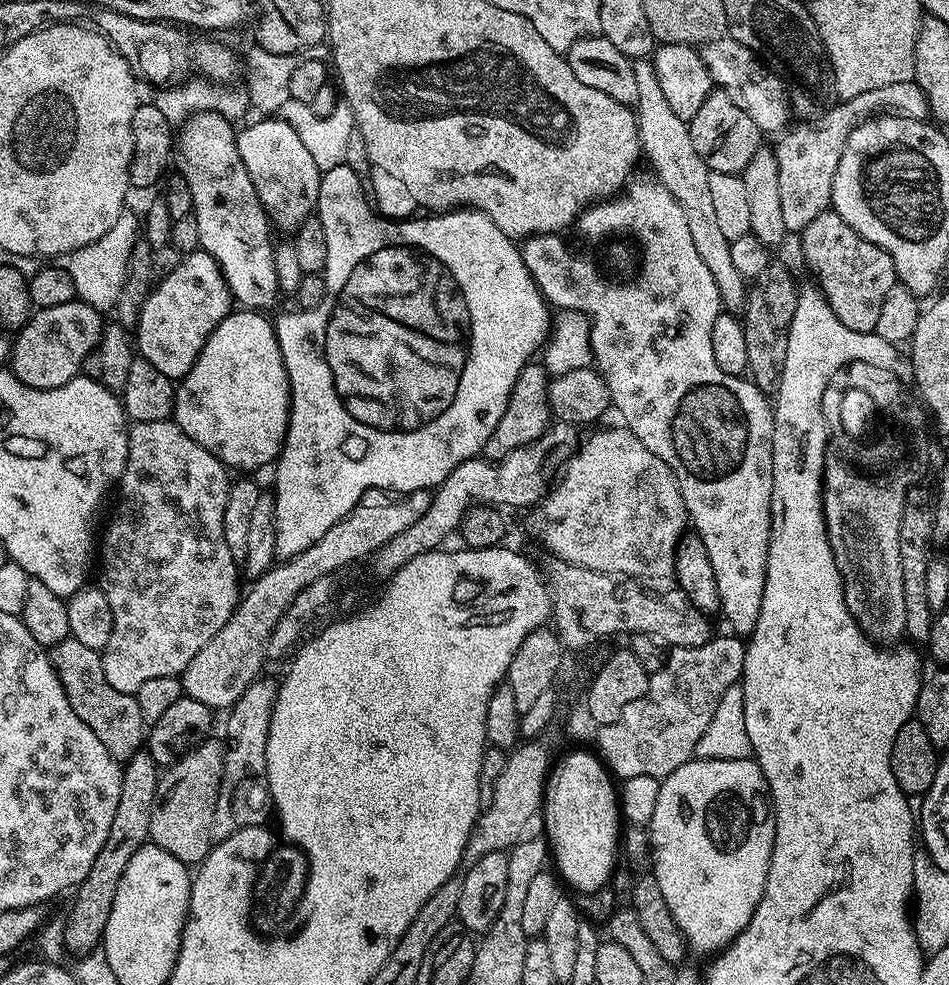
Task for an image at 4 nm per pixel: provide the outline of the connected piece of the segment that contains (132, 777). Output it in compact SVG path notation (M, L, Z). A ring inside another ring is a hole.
M141 750L126 761L122 771L122 790L118 798L118 810L114 810L114 822L110 822L110 834L106 834L106 842L102 842L102 850L98 850L98 858L94 858L90 874L86 874L84 881L76 885L72 909L69 910L68 917L63 917L62 920L64 946L69 953L84 954L101 943L118 882L126 870L126 862L130 862L136 851L150 840L148 831L150 814L156 801L158 766L147 750Z

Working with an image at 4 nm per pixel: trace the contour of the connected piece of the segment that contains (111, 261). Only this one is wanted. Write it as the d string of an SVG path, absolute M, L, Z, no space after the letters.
M126 210L120 215L118 222L114 222L114 226L110 226L110 230L102 234L102 238L69 252L62 266L70 274L70 278L74 278L74 290L77 297L84 303L97 308L102 314L107 313L107 308L108 311L115 309L118 294L121 293L123 283L126 282L128 276L131 252L137 241L138 216L136 218L132 210Z

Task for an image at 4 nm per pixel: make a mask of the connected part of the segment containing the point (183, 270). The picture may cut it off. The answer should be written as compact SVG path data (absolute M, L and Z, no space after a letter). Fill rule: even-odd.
M203 250L189 252L174 274L159 281L146 298L134 329L135 347L150 366L162 370L172 381L179 381L194 366L206 338L233 308L232 291L216 259Z

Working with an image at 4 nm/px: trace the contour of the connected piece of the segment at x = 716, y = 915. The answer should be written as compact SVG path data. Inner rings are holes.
M755 759L688 760L660 780L658 802L646 825L651 841L651 875L662 889L662 898L678 922L678 930L695 952L716 954L728 947L745 928L764 893L774 850L776 817L769 800L768 784Z

